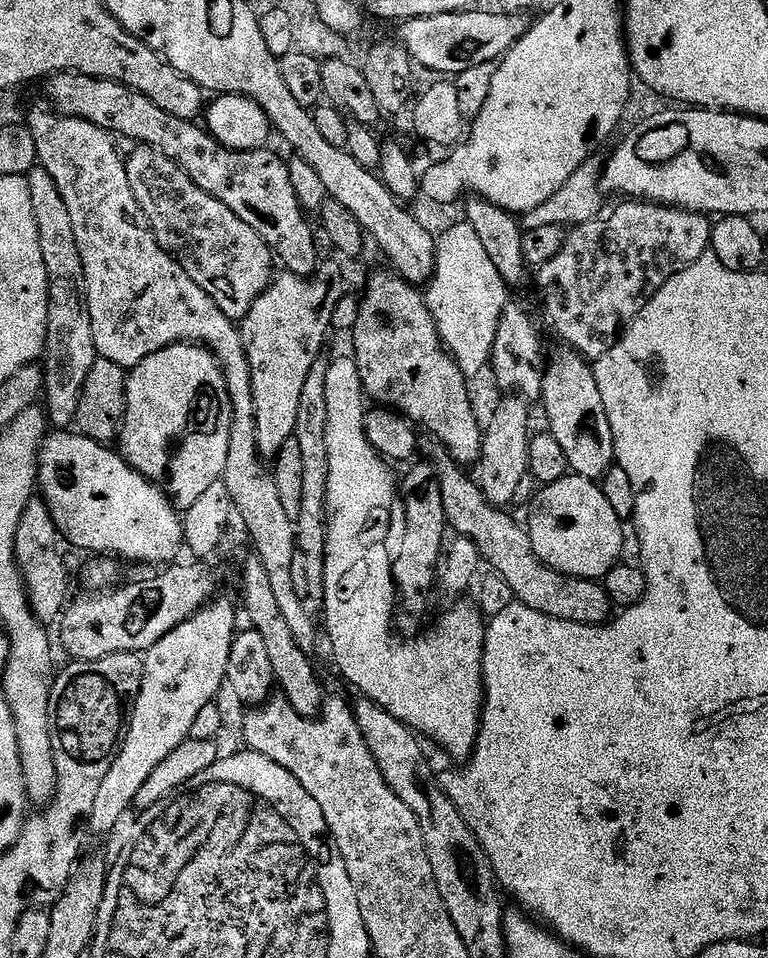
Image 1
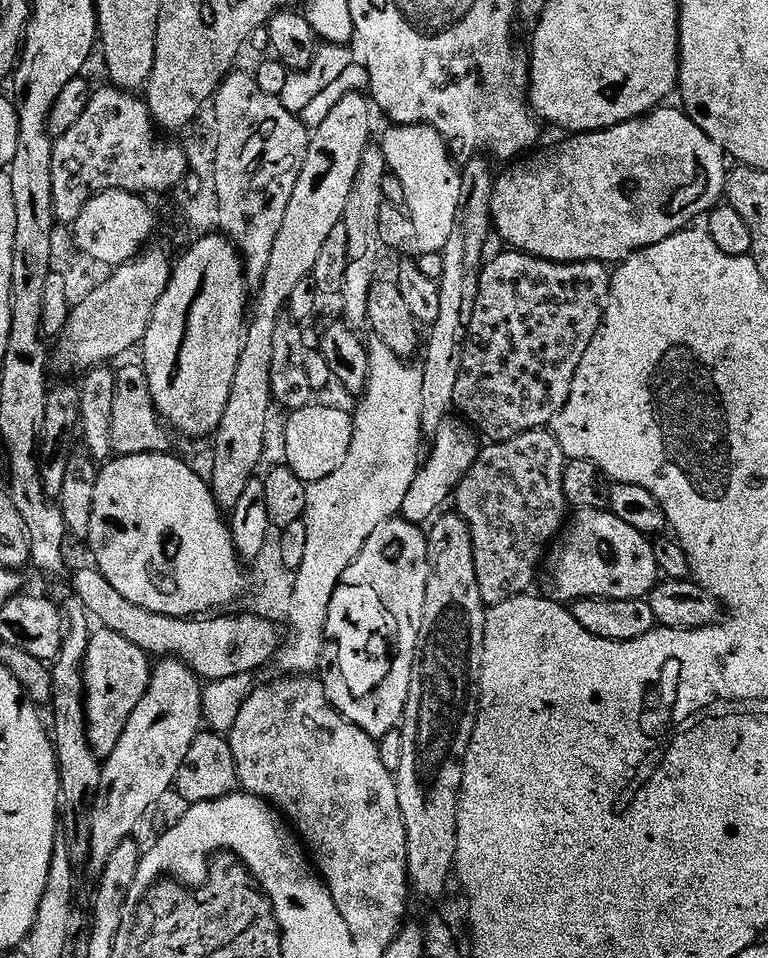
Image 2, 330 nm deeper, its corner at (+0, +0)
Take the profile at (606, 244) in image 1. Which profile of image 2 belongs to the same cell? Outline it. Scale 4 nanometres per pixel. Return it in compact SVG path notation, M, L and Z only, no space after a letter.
M506 250L492 264L484 264L480 270L480 289L478 290L478 302L474 306L472 331L468 334L466 350L462 358L462 370L464 372L458 378L458 386L454 386L455 411L486 438L488 436L487 439L493 443L512 440L524 432L547 429L551 425L552 419L568 404L568 399L572 393L574 374L594 338L594 334L604 322L604 313L608 307L608 298L611 294L612 272L609 265L602 264L599 260L583 260L577 264L555 264L552 260L530 256L527 252Z

